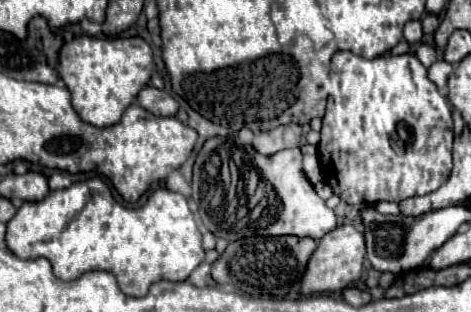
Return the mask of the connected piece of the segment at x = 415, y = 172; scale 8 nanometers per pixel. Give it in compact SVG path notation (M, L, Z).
M336 52L332 56L332 64L330 64L330 76L336 80L336 86L332 88L332 92L328 94L328 106L326 106L326 114L322 118L322 140L318 144L318 154L320 154L320 164L324 166L324 180L326 184L332 188L332 192L344 200L350 206L374 206L376 202L402 202L406 198L414 198L414 196L424 196L428 192L438 190L442 184L448 182L450 172L452 172L452 142L454 142L454 134L452 134L452 112L448 106L448 100L438 92L436 84L428 78L426 68L418 62L416 56L412 54L384 54L378 56L374 60L366 60L362 56L356 56L352 52Z

